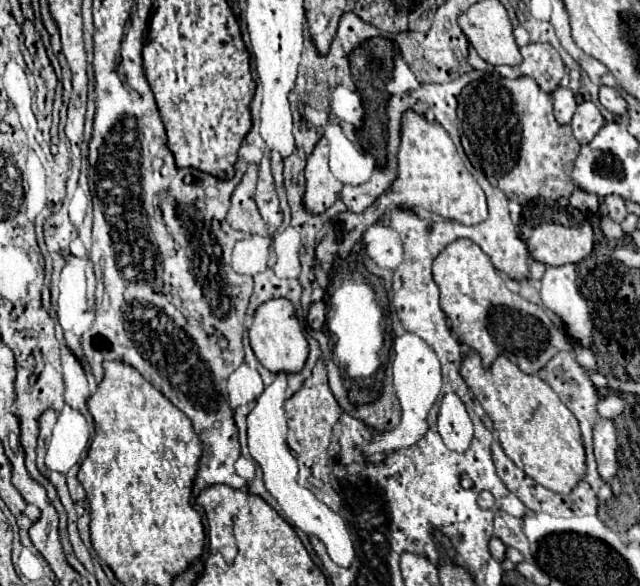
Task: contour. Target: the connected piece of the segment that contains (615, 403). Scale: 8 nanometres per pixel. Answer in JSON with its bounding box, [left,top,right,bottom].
[598,393,624,417]

